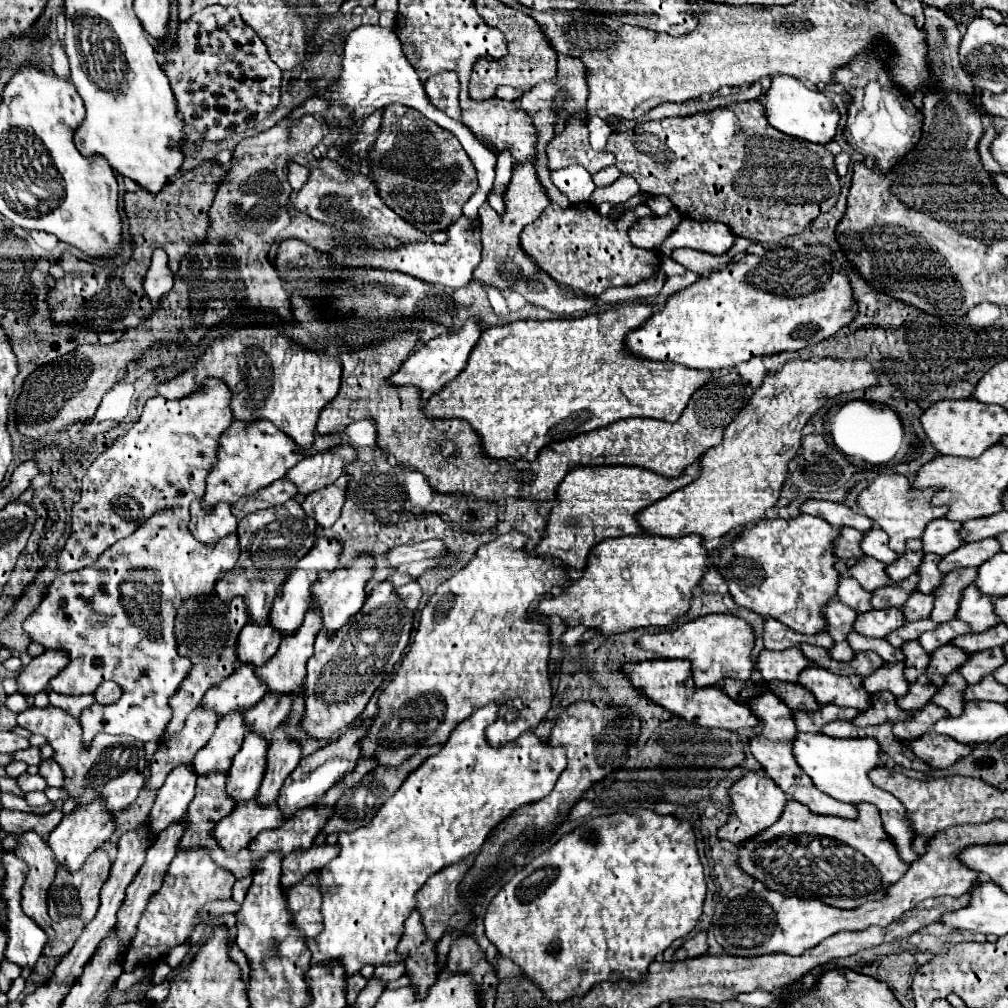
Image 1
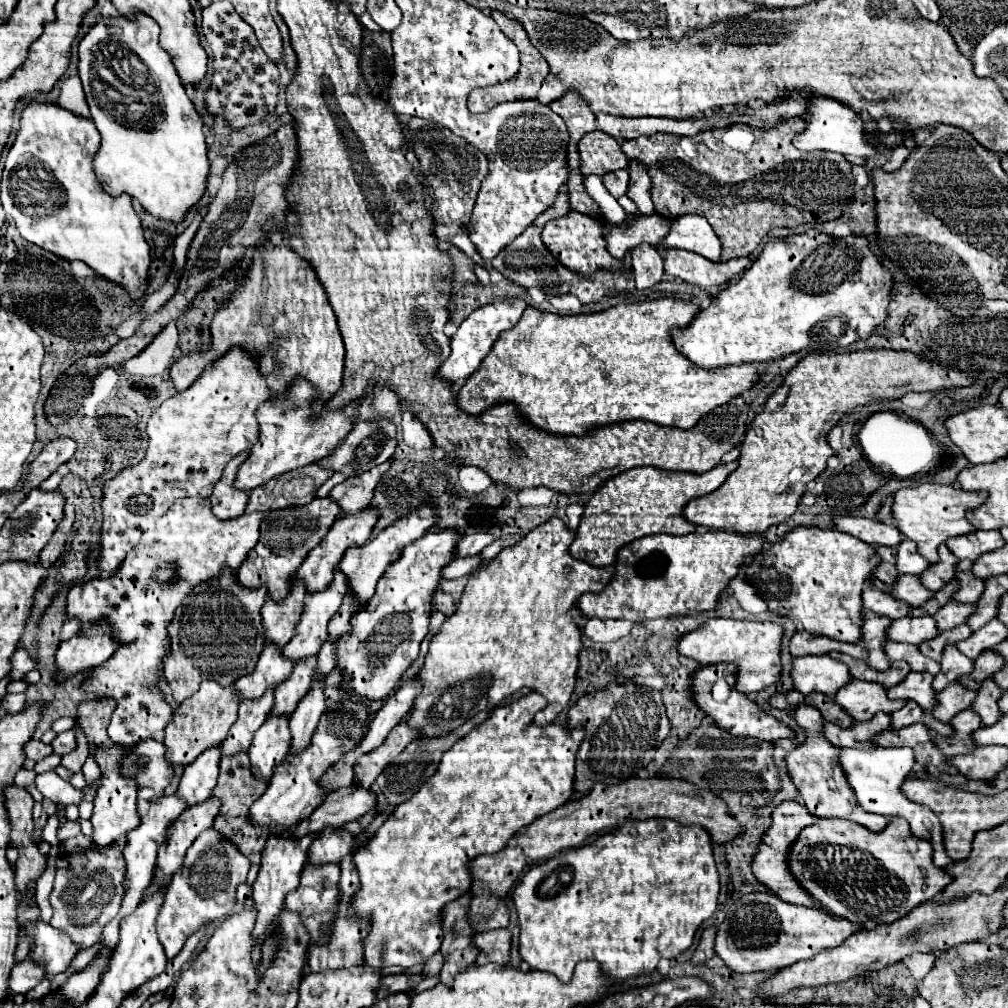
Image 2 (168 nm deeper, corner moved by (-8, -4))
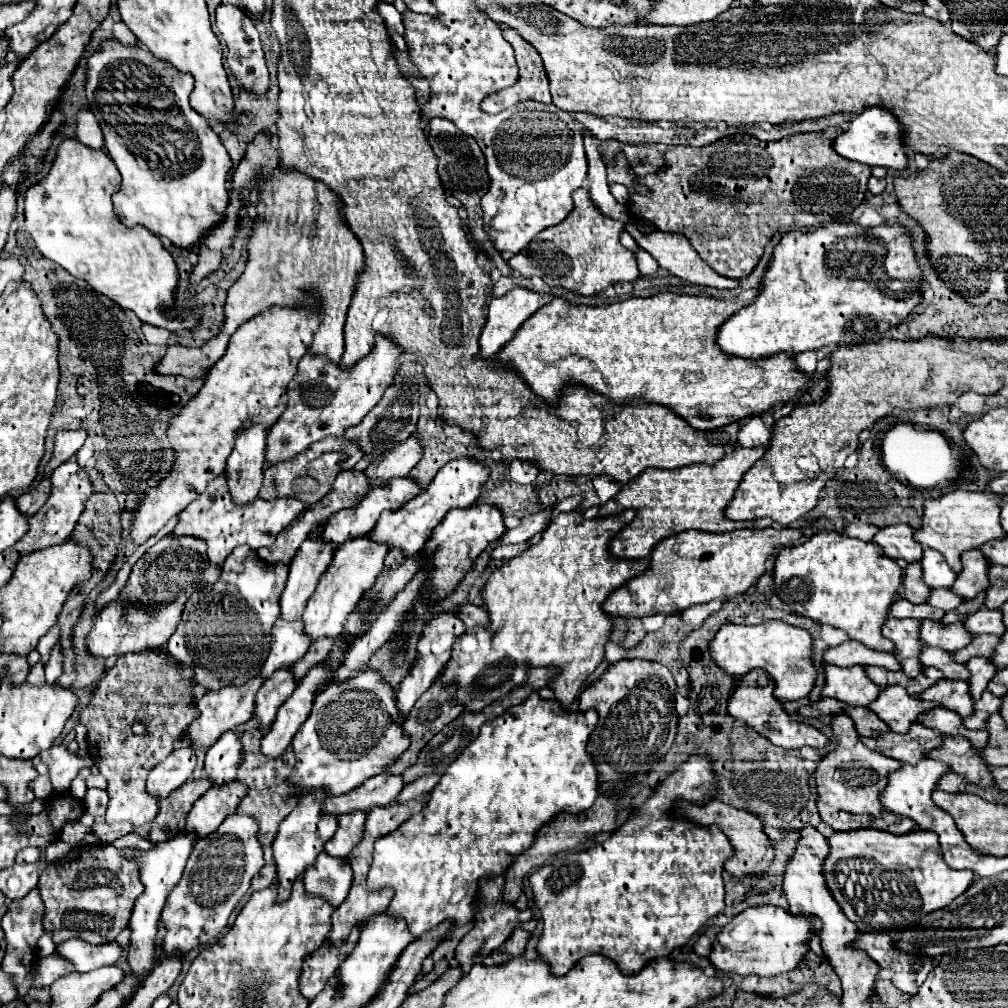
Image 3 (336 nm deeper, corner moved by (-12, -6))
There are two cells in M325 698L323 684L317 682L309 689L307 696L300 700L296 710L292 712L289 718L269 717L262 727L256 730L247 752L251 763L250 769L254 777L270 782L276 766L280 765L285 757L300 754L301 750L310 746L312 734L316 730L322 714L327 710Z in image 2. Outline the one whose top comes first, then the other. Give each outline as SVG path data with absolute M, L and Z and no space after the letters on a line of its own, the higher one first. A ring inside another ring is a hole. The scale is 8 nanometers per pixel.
M317 682L309 689L307 696L304 696L296 706L296 710L288 718L291 744L289 756L300 754L301 750L310 746L312 734L327 710L323 692L323 684Z
M269 717L256 730L248 749L252 775L270 782L277 765L289 756L291 734L287 717Z

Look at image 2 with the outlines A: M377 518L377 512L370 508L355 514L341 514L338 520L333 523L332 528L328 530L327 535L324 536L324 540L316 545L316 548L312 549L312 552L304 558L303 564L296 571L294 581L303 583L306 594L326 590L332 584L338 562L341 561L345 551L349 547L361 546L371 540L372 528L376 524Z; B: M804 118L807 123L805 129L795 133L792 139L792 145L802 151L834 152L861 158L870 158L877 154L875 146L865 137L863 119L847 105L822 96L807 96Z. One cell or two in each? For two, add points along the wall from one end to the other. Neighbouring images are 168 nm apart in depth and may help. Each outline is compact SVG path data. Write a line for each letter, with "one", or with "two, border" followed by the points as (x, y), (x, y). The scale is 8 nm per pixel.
A: one
B: one

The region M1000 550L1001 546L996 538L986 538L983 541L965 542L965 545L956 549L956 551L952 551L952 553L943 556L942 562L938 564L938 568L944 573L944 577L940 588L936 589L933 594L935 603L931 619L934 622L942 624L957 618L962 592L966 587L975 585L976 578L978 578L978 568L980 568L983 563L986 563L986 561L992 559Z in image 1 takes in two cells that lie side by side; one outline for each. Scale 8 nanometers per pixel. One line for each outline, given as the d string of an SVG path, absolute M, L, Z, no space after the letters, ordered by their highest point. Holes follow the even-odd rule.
M986 538L983 541L971 543L965 542L965 545L956 551L943 556L938 568L944 574L949 574L955 569L980 568L983 563L992 559L1000 550L1000 543L996 538Z
M978 568L955 569L949 574L944 574L940 588L933 594L935 603L931 619L939 624L956 619L962 592L966 587L975 585L976 578Z

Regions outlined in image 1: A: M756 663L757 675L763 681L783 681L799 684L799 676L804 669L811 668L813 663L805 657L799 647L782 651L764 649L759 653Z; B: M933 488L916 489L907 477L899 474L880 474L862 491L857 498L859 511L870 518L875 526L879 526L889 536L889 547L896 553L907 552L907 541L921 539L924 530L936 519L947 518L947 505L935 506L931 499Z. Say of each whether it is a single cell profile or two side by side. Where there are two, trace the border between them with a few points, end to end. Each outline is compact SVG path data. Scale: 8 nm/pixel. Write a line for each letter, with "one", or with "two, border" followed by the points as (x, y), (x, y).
A: one
B: one

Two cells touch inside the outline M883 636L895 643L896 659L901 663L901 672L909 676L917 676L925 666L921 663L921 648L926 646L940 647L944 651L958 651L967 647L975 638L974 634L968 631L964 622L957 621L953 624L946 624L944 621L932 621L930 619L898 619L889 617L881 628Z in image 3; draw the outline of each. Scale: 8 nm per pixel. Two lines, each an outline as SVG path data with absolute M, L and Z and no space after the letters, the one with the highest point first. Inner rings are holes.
M889 617L881 630L883 636L895 643L896 659L901 663L901 672L917 676L925 666L921 663L921 648L926 647L920 638L922 620Z
M922 620L920 638L930 647L940 647L944 651L958 651L967 647L975 638L964 622L946 624L944 621Z

